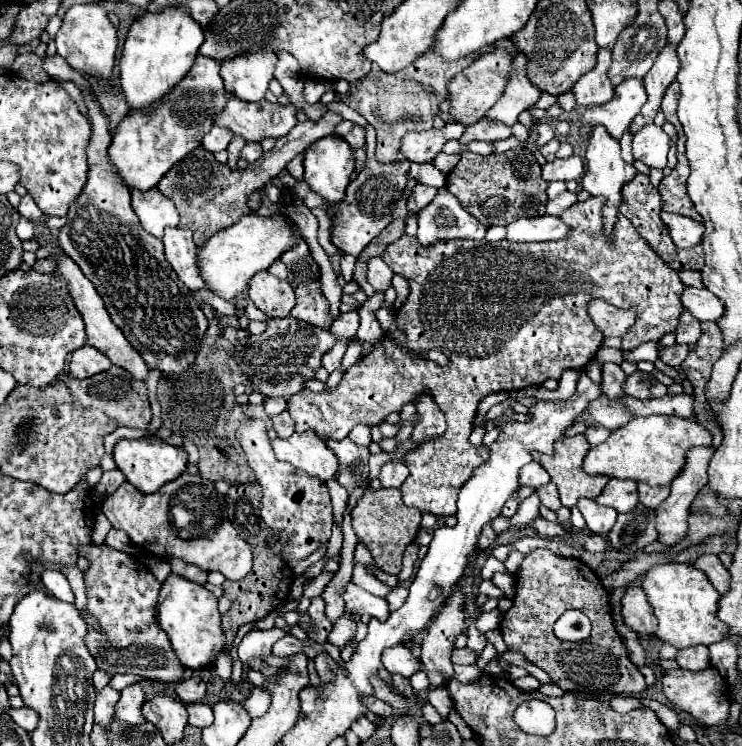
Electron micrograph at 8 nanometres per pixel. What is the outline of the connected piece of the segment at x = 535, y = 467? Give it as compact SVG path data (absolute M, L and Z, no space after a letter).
M530 462L520 470L520 486L538 488L538 486L544 486L548 482L550 482L550 476L538 462Z

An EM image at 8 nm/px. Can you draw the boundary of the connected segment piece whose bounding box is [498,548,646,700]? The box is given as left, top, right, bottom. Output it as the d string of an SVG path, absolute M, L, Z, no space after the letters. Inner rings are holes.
M536 548L526 554L516 572L514 604L504 612L498 630L510 650L522 652L550 676L552 684L578 698L612 700L618 694L640 694L646 690L642 672L630 662L626 646L614 628L608 592L596 572L582 560L562 558L546 548ZM570 608L584 612L592 622L590 636L576 644L560 640L552 632L556 618Z

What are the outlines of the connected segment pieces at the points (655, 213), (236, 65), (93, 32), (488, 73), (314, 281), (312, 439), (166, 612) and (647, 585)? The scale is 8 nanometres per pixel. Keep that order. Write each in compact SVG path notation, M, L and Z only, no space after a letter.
M636 174L632 182L622 186L620 212L634 224L638 234L654 248L666 262L674 262L676 246L670 238L668 226L662 222L662 196L652 186L648 174Z
M262 50L258 54L234 58L234 62L222 62L220 74L226 90L244 102L264 100L268 84L274 78L276 60L272 50Z
M76 4L62 18L62 28L54 36L58 54L78 72L86 72L98 78L108 78L114 68L116 50L118 50L118 34L114 24L108 18L108 12L102 4Z
M494 48L494 52L484 52L468 68L464 68L460 74L456 74L454 80L448 84L452 118L464 126L472 126L478 120L482 120L486 110L490 110L502 96L502 92L508 84L510 72L512 72L512 54L506 48Z
M296 226L294 230L298 234L298 242L280 256L280 260L290 270L290 282L298 300L290 314L302 322L328 330L334 318L330 314L330 304L320 290L320 268L312 260L308 244L304 242Z
M294 432L290 438L276 438L272 440L272 448L278 460L290 462L298 470L322 478L322 482L334 478L338 470L338 460L314 432Z
M174 574L168 576L168 580L162 584L162 590L160 590L158 622L162 630L168 634L172 648L184 668L190 668L190 670L208 668L216 662L218 654L224 652L226 636L220 626L218 600L212 592L208 592L200 584L186 582L184 578L178 578Z
M656 564L652 566L644 580L642 588L646 596L650 596L650 604L654 608L654 616L658 618L658 626L654 636L662 642L668 642L676 648L688 648L696 644L710 646L726 638L726 626L718 622L718 598L720 594L712 588L710 580L690 564Z

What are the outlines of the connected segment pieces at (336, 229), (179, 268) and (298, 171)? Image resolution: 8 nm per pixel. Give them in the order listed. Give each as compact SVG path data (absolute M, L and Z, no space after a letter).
M372 126L366 128L366 164L362 168L362 172L358 176L354 176L346 188L346 198L334 206L334 226L332 226L332 244L336 248L340 248L344 254L352 254L352 256L360 256L360 252L368 246L368 242L372 238L376 238L390 222L392 222L392 214L394 214L394 208L396 208L396 202L402 198L402 192L404 192L404 186L408 182L408 178L416 178L420 180L422 184L432 184L434 188L442 188L446 184L446 174L440 172L434 164L422 164L418 166L416 162L410 162L410 160L400 160L400 162L378 162L376 160L376 130Z
M166 228L162 242L166 248L166 260L172 264L172 270L178 274L178 278L182 278L190 290L200 290L204 282L196 266L198 246L192 240L192 230Z
M298 154L291 162L287 164L287 170L290 173L290 175L296 179L297 181L303 180L303 160L304 160L304 154Z

